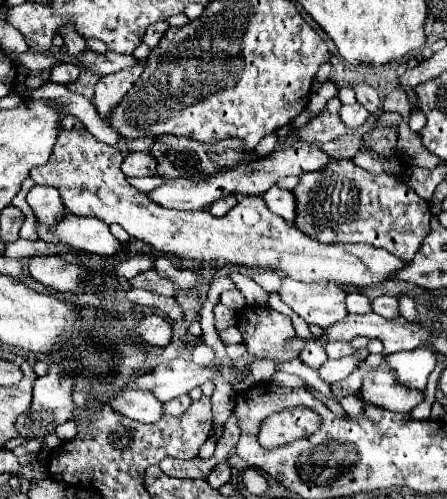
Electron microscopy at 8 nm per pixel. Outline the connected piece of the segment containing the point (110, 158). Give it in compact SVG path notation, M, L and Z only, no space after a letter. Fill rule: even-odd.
M86 129L66 131L64 139L58 139L50 161L30 171L30 177L38 185L50 185L60 191L64 205L70 213L80 217L96 217L108 225L122 225L130 237L152 245L156 251L196 261L196 263L232 263L242 267L282 271L286 277L300 279L302 283L336 283L352 285L356 289L368 289L394 281L398 271L408 267L412 261L396 259L396 255L376 249L366 243L320 243L308 235L302 235L294 225L286 223L278 215L268 211L262 195L244 195L238 205L226 215L214 217L212 213L200 211L172 211L148 199L148 193L128 185L126 175L120 171L124 155L118 147L110 147L94 139Z

